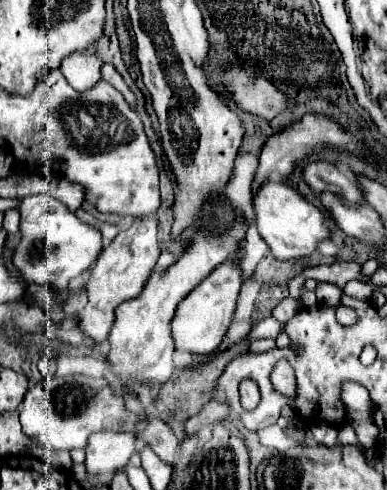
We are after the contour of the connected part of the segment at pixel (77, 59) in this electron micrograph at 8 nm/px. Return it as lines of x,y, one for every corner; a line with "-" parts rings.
86,50
86,52
70,54
70,58
64,58
60,70
70,82
70,86
82,92
82,90
88,90
92,84
96,84
102,78
100,66
102,66
102,60
90,50

